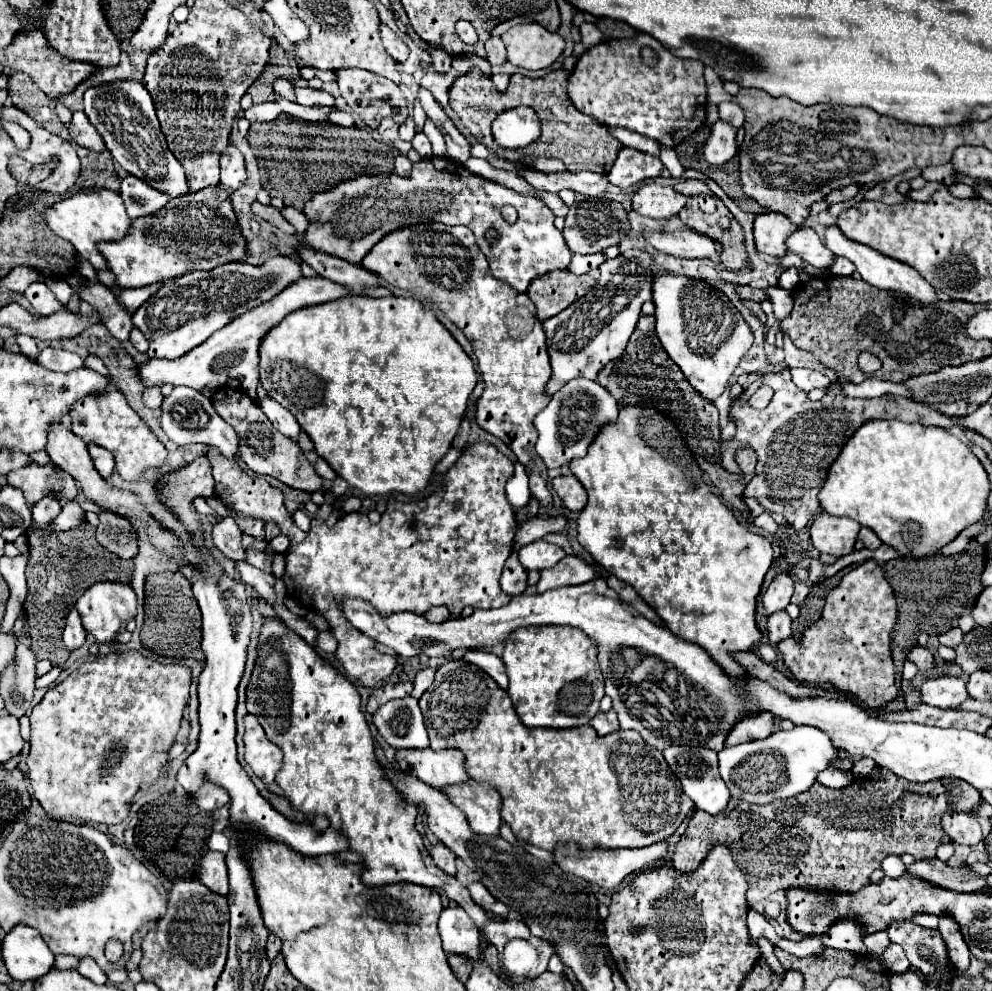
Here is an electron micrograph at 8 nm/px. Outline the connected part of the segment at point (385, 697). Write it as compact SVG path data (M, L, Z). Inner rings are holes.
M386 683L382 687L376 687L372 691L372 695L368 697L368 703L366 703L366 711L372 715L380 705L392 701L392 699L400 699L400 697L408 697L412 693L412 683Z

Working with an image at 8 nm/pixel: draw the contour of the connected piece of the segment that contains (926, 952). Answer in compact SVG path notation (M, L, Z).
M894 921L886 933L892 943L898 943L904 949L912 967L924 975L932 975L936 969L944 971L944 967L948 967L946 945L938 931L910 921Z

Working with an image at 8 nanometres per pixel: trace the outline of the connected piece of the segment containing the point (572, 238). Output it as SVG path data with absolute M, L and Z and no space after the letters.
M576 195L574 205L570 207L570 213L566 215L566 223L562 229L562 235L566 237L566 245L572 253L598 253L610 245L616 245L624 239L626 231L626 211L620 203L606 199L606 197L586 197Z

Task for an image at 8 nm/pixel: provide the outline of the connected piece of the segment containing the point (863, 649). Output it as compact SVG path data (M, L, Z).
M866 561L842 577L842 583L828 593L822 617L804 629L802 639L786 645L782 641L776 645L778 651L788 653L786 667L792 671L794 679L806 683L832 683L840 693L854 697L862 707L882 709L886 703L898 697L898 687L894 681L894 663L890 655L890 633L896 623L896 599L890 583L884 579L882 569L876 561Z

